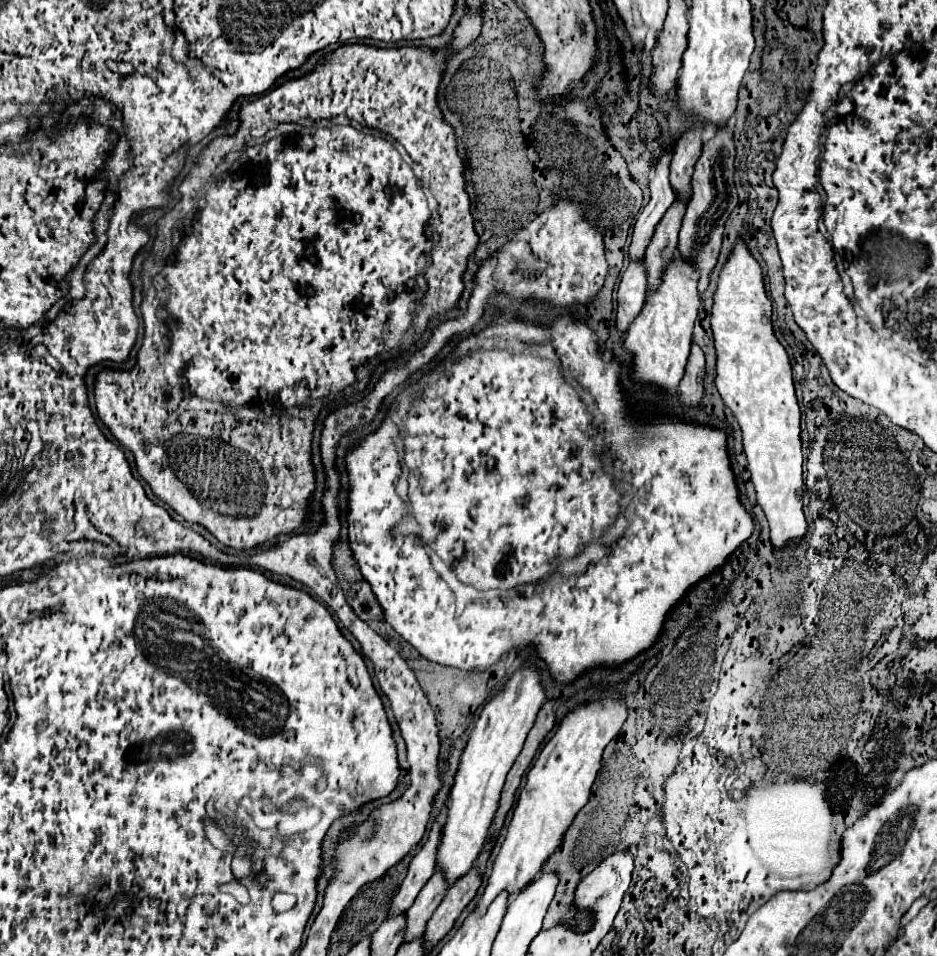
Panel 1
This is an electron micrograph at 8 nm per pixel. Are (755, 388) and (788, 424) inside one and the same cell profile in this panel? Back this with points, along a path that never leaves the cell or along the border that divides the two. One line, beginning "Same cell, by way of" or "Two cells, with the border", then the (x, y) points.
Same cell, by way of (770, 419)

